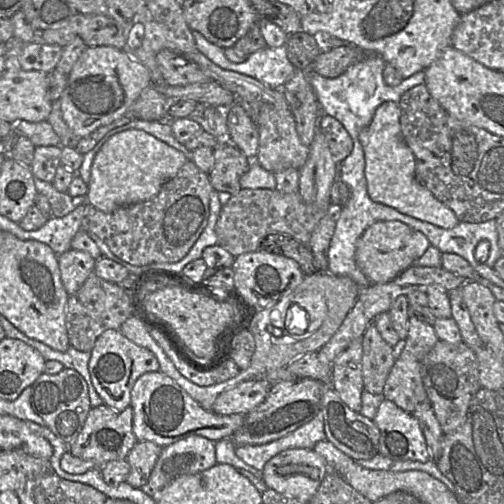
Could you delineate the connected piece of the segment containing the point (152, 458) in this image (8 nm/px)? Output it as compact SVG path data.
M137 441L126 457L130 465L127 483L136 488L146 484L162 448L152 441Z

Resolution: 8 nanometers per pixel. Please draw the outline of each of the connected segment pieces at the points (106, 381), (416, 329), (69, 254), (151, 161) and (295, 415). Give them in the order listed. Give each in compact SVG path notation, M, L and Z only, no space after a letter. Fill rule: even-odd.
M109 329L97 338L91 350L88 369L92 384L104 403L116 411L122 411L130 406L131 390L139 376L159 371L160 365L153 352L135 344L120 330Z
M409 317L409 330L405 339L405 347L400 357L395 360L387 377L382 394L384 399L393 401L397 406L409 413L412 413L416 406L423 402L431 404L423 385L421 369L423 359L438 340L439 338L432 325Z
M70 249L59 255L58 261L62 284L71 296L94 273L96 260L85 251Z
M143 130L119 132L102 145L93 159L87 202L105 213L111 213L124 206L148 201L187 161L184 153Z
M298 378L297 380L285 380L272 384L265 400L245 416L242 426L232 434L230 437L232 442L236 447L266 444L293 432L312 420L320 411L320 401L323 391L324 383L312 378Z

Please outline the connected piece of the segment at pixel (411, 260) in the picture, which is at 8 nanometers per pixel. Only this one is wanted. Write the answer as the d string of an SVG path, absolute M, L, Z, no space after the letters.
M380 221L369 226L356 242L355 261L362 273L374 284L393 280L415 264L428 247L429 239L420 231L400 221Z

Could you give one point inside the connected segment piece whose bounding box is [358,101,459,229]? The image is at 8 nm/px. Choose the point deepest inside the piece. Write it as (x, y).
(389, 170)

